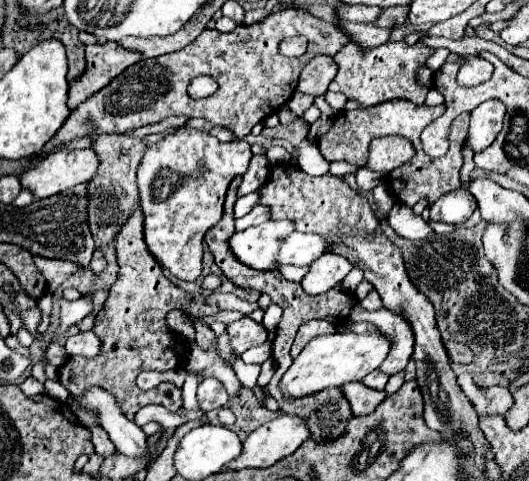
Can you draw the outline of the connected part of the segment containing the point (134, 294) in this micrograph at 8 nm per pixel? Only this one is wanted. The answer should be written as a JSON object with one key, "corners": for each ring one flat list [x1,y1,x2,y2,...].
{"corners":[[136,212,130,222,126,222,124,230,118,234,116,238,116,252,118,252,118,264,120,264,120,272,118,272,118,280,112,284,110,288,110,296,104,304,104,308,98,312,96,316,96,322,94,322,94,334,102,340,102,352,100,356,88,360,88,358,68,358,68,362,60,368,60,374,58,374,58,380,66,386,66,390,74,396,74,398,80,398,90,386,98,386,98,388,104,388,108,390,122,414,128,418,128,420,134,420,134,414,140,410,140,404,164,404,164,408,168,408,170,412,176,412,180,406,182,406,182,390,178,386,174,386,172,382,162,382,158,384,154,390,150,392,142,392,138,386,136,386,136,376,142,372,142,370,156,370,156,372,168,372,168,370,174,370,182,364,182,360,188,356,188,342,184,342,186,338,182,338,180,334,172,332,166,324,166,314,174,308,188,308,190,302,194,300,194,296,186,290,182,290,180,286,172,284,164,272,162,272,162,266,156,262,156,258,152,256,152,252,148,250,146,242,144,242,144,218,140,212]]}

